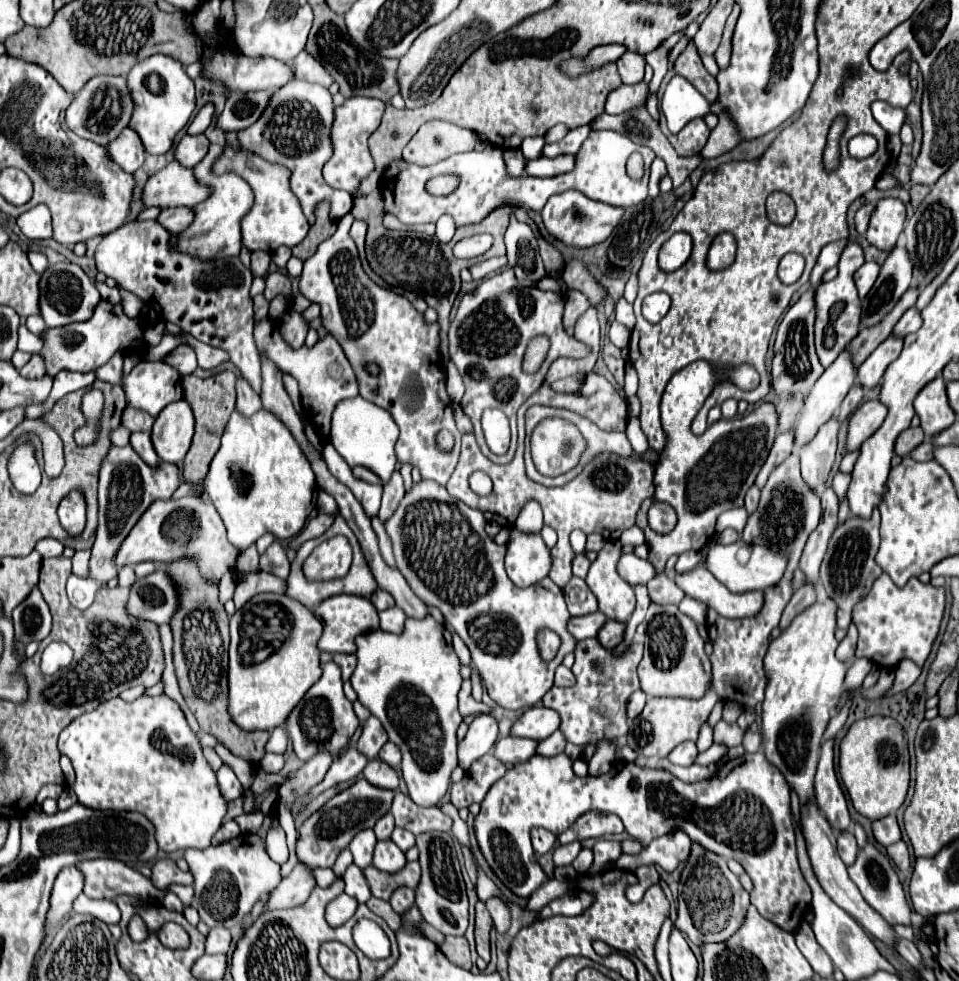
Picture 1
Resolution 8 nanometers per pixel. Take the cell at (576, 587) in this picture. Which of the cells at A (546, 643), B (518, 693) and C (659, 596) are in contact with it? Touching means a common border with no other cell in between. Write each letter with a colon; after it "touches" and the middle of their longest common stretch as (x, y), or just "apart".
A: apart
B: touches (565, 602)
C: apart

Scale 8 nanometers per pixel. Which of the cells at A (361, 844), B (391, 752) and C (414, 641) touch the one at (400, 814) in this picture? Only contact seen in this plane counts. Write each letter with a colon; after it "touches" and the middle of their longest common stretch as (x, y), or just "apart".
A: apart
B: apart
C: touches (418, 804)

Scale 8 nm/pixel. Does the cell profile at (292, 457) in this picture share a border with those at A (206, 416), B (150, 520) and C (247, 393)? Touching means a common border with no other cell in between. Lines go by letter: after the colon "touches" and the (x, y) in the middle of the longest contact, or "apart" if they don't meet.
A: touches (216, 452)
B: touches (222, 521)
C: touches (247, 416)

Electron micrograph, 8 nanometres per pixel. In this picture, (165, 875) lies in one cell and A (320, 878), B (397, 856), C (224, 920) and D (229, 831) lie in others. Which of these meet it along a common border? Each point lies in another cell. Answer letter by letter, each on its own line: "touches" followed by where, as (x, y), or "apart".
A: apart
B: apart
C: touches (192, 877)
D: apart

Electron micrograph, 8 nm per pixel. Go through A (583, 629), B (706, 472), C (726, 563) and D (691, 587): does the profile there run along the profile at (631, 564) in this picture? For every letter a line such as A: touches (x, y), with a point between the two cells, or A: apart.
A: apart
B: touches (651, 564)
C: apart
D: apart

